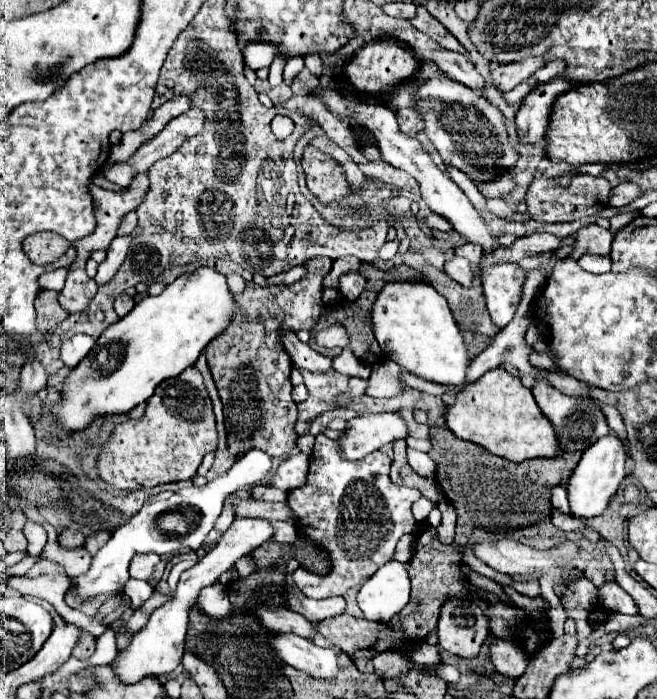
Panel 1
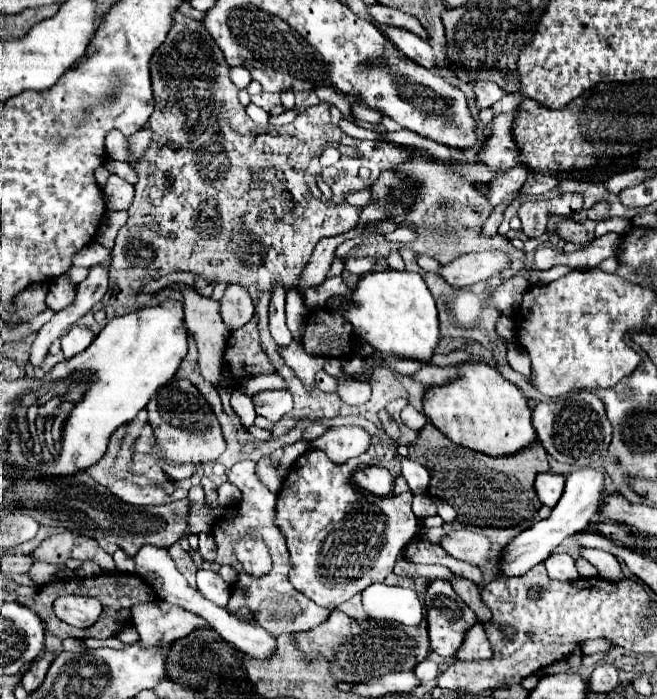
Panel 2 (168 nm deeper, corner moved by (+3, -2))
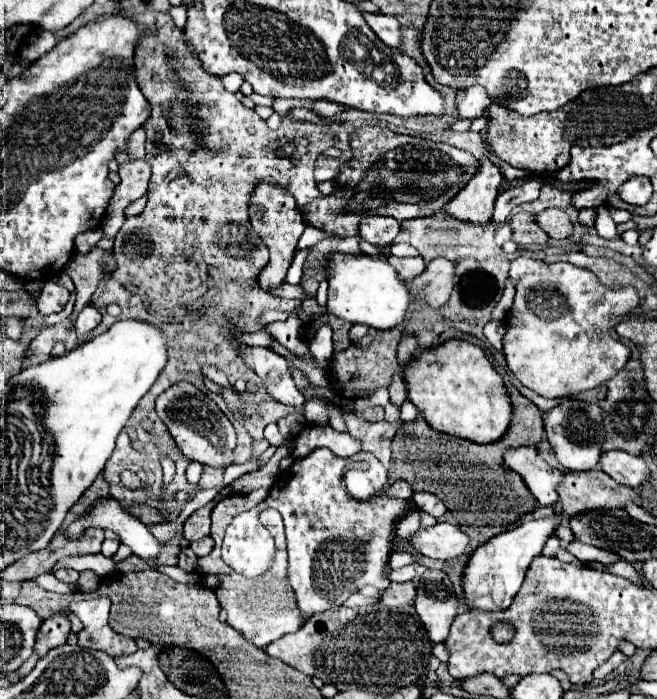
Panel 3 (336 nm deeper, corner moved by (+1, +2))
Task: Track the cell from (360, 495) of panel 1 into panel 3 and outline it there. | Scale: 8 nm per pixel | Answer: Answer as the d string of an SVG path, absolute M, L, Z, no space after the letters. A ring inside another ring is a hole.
M321 447L309 453L303 459L295 459L293 465L279 475L275 485L271 487L269 499L261 503L263 509L277 509L285 521L287 535L287 553L289 553L289 583L297 593L299 609L311 617L321 613L333 605L343 603L343 599L365 585L375 585L379 589L389 587L387 563L393 551L395 527L401 517L409 511L409 503L403 499L393 499L387 495L371 497L371 499L355 499L343 487L343 471L353 459L341 459L333 455L329 449Z

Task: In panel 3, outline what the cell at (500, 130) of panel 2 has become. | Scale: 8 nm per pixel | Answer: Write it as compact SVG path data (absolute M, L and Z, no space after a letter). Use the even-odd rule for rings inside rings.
M485 143L485 155L479 161L479 171L471 177L471 183L455 195L445 211L461 221L487 223L493 217L493 201L497 197L499 183L503 181L501 169L487 157L489 147Z

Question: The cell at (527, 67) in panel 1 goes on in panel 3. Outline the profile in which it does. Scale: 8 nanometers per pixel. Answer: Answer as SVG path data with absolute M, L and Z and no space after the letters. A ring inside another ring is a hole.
M473 85L467 89L457 91L457 115L459 119L475 119L487 113L487 107L491 105L491 95L483 91L483 87Z

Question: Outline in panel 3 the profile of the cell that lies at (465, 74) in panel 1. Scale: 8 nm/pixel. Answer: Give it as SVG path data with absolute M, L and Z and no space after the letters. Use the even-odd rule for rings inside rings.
M363 13L365 21L369 23L369 27L375 31L375 35L385 41L389 47L397 49L403 41L403 27L401 23L391 17L391 15L383 15L383 13Z

